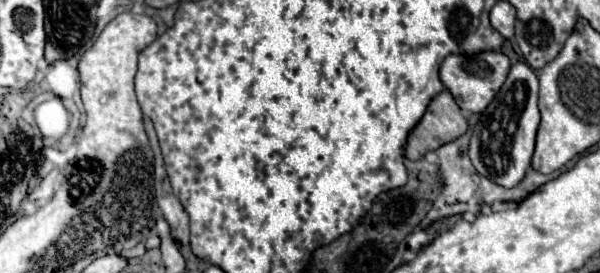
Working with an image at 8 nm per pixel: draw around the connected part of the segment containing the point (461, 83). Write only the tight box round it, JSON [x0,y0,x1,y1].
[439,51,511,113]

